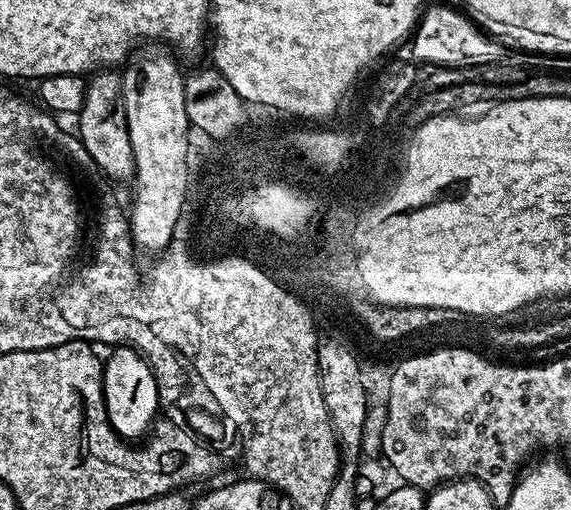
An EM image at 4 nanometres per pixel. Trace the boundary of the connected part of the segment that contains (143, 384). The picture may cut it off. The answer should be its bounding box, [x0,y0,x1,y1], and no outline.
[103,347,161,443]

